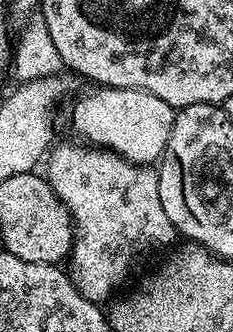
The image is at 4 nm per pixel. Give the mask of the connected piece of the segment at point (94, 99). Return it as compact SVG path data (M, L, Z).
M94 86L73 103L73 127L86 144L104 147L132 163L153 165L165 153L175 109L155 93L134 87Z

